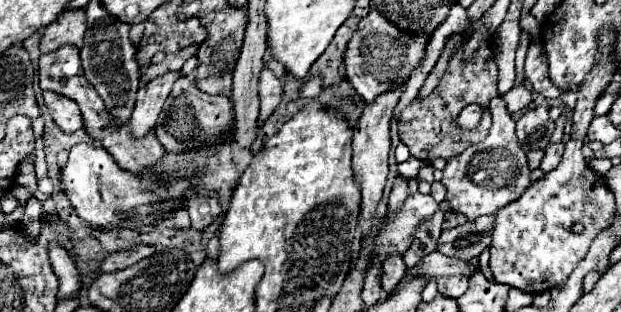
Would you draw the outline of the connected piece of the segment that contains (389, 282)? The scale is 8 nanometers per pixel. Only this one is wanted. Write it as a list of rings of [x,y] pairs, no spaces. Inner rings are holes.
[[[389,257],[383,265],[383,281],[381,281],[383,289],[387,293],[391,293],[391,289],[395,289],[395,285],[401,281],[405,271],[407,271],[407,267],[401,257]]]

